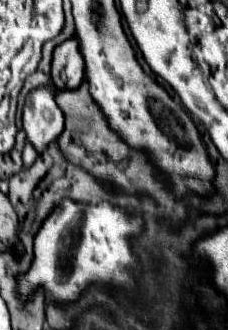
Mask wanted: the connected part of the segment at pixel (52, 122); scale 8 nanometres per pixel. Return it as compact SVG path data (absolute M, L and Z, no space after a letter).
M54 86L36 88L36 92L30 92L22 122L26 140L36 148L38 154L42 154L44 148L48 148L48 144L62 134L64 114L54 100Z

